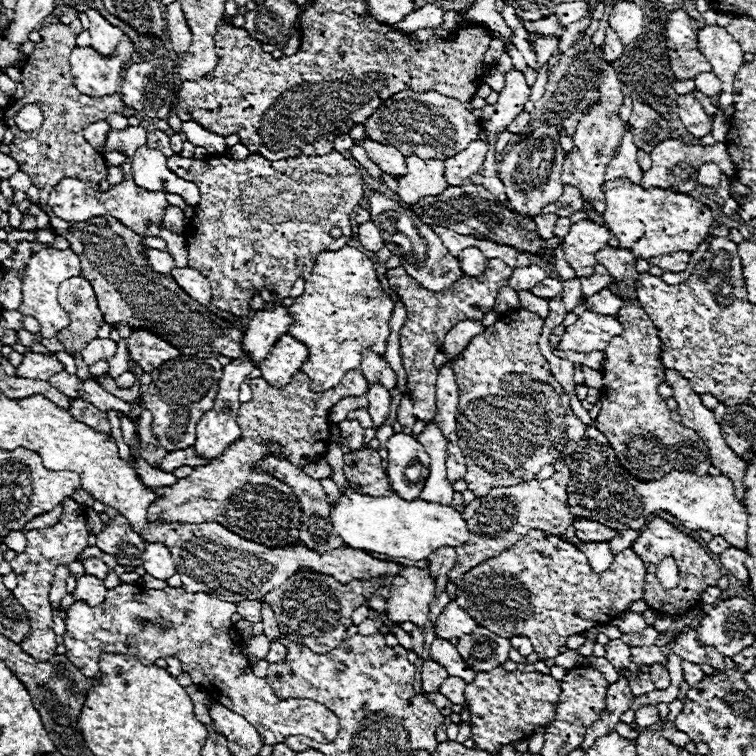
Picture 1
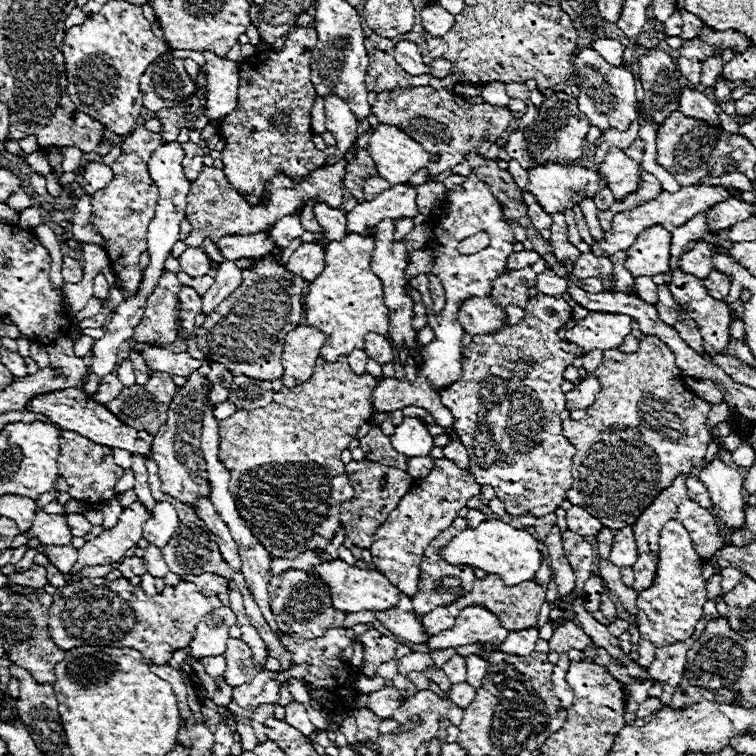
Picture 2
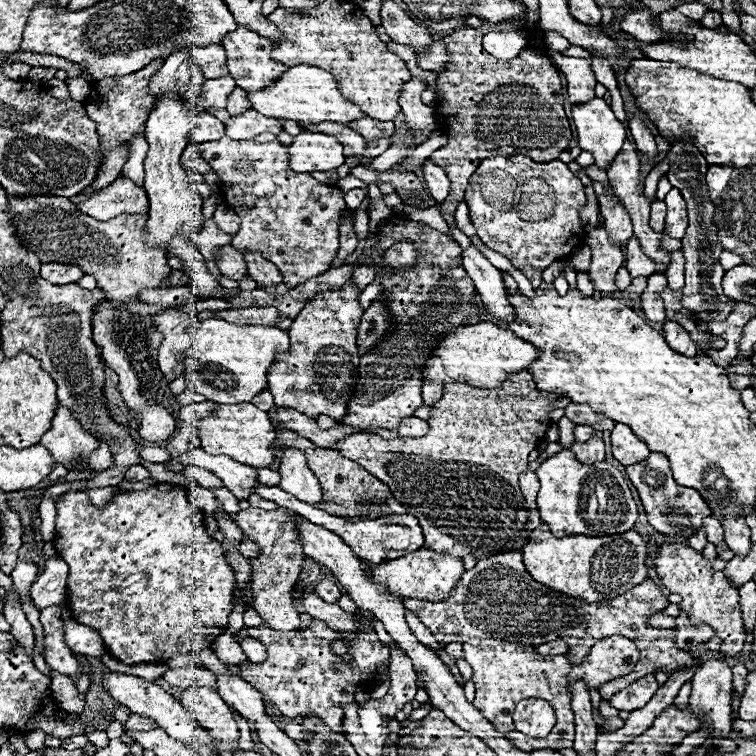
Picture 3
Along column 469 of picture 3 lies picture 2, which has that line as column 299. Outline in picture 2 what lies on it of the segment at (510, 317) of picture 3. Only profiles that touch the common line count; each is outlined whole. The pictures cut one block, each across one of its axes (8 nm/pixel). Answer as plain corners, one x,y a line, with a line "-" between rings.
316,232
316,244
302,244
290,258
288,258
288,270
302,276
304,280
312,282
326,266
326,250
324,250
324,238
326,232

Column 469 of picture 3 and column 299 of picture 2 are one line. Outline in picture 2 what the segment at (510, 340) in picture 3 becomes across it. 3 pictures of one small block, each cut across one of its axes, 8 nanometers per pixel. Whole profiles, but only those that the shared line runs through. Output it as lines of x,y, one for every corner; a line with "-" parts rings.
296,326
292,334
288,334
284,354
282,354
284,386
288,388
298,386
312,376
314,362
324,342
326,342
326,334
320,330
314,330
312,326

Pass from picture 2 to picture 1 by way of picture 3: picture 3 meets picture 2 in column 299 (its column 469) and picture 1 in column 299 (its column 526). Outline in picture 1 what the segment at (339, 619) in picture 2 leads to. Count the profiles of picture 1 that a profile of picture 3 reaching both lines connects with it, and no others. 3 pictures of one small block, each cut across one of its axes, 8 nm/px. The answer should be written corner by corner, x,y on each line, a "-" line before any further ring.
296,572
280,590
272,590
264,596
264,602
274,610
276,622
280,622
280,632
292,640
308,646
316,654
326,654
340,646
346,630
352,626
352,612
366,602
362,582
338,584
332,576
314,572

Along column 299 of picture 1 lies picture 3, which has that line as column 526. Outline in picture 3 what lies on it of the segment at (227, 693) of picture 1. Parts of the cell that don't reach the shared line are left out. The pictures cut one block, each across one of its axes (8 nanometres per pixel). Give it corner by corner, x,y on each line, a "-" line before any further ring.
526,698
516,706
516,730
530,738
546,738
554,726
554,710
542,698

